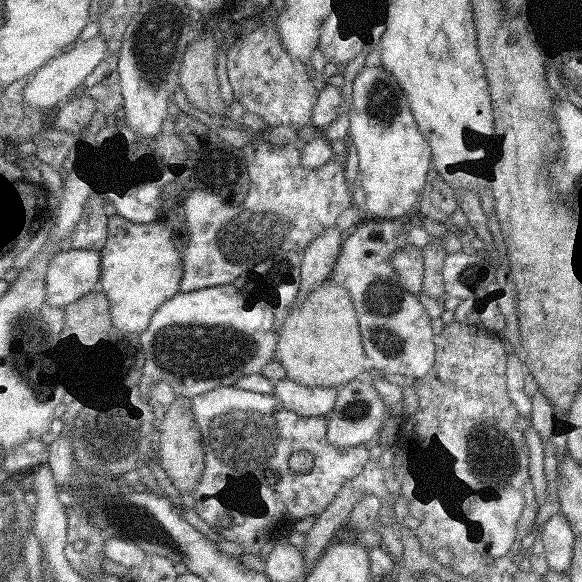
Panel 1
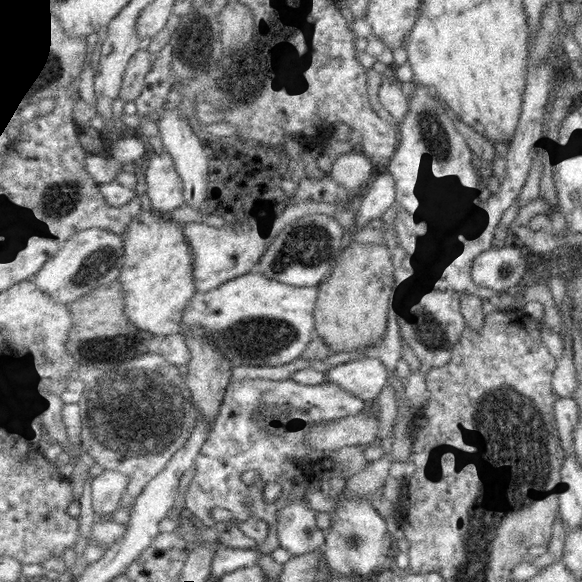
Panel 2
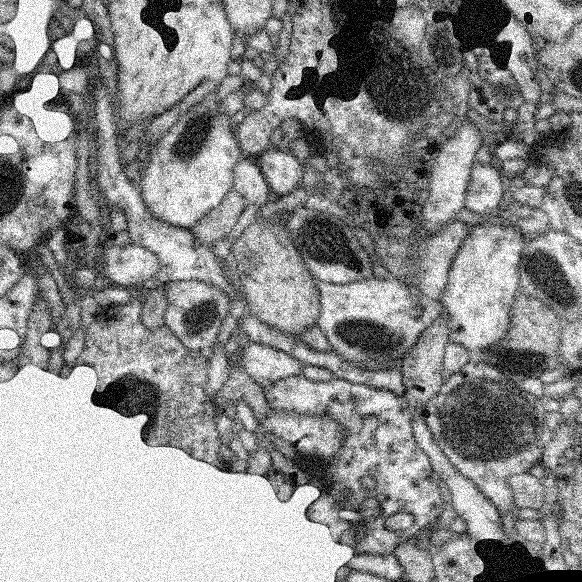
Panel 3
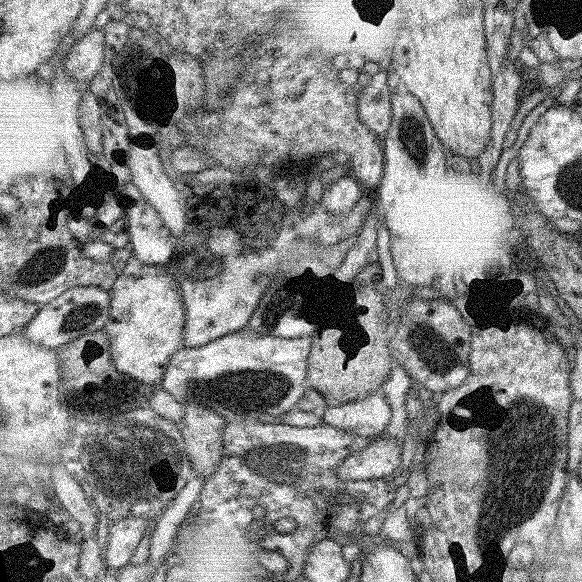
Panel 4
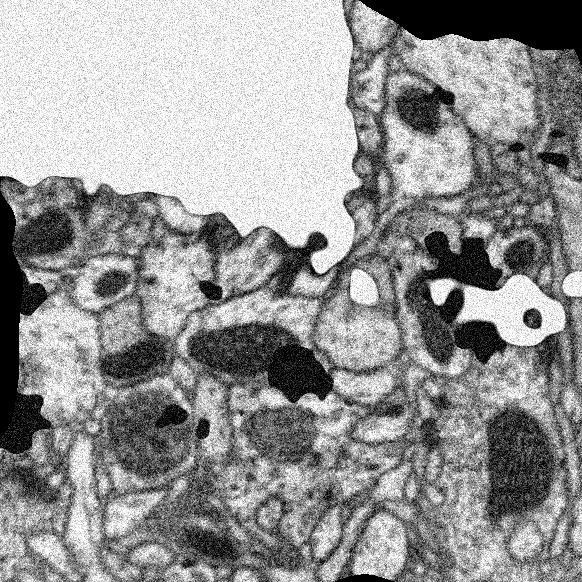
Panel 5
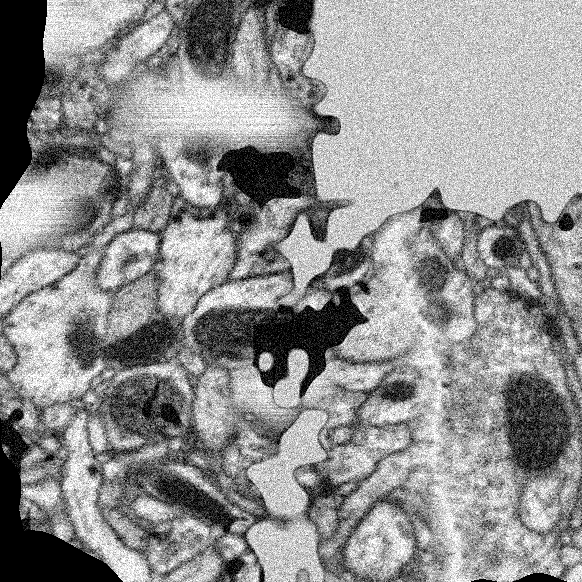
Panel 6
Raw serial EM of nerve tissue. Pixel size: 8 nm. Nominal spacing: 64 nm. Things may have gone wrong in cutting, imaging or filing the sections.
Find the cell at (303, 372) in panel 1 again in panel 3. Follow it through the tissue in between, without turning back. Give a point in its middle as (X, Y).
(281, 294)

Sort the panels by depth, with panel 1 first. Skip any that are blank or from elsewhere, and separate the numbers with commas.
1, 6, 5, 4, 2, 3

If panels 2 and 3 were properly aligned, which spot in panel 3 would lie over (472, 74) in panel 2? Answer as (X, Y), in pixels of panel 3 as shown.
(165, 66)

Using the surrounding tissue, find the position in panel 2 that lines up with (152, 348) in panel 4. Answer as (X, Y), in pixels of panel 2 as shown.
(167, 293)

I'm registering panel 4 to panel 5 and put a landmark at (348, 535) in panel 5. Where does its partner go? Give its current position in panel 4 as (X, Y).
(352, 576)

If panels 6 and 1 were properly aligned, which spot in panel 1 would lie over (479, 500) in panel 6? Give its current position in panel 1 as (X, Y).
(438, 534)

